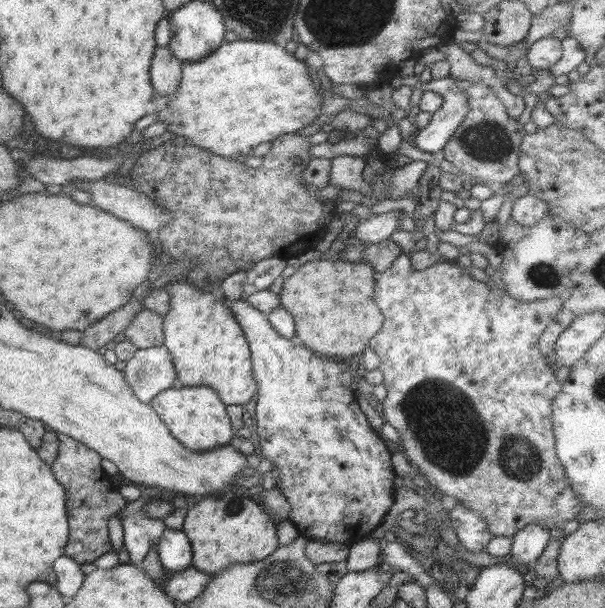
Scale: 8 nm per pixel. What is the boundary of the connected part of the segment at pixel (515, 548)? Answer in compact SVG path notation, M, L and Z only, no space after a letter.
M529 524L522 527L512 536L508 563L522 571L526 570L544 551L549 539L549 531L542 526Z

